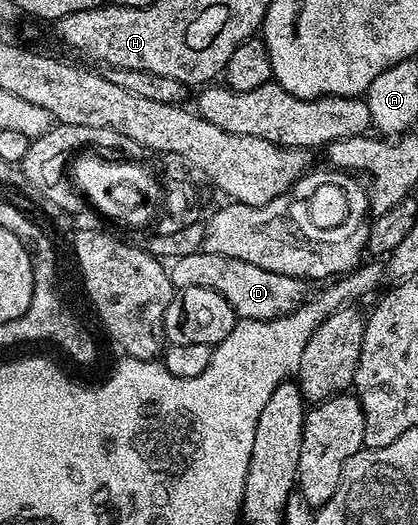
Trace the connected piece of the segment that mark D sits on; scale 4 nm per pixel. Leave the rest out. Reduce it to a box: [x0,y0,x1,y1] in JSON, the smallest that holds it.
[168,251,310,321]

